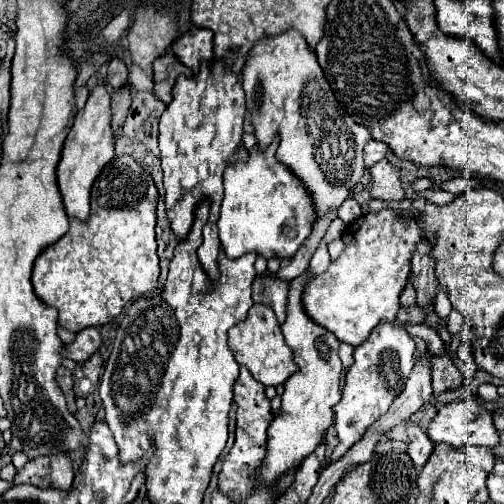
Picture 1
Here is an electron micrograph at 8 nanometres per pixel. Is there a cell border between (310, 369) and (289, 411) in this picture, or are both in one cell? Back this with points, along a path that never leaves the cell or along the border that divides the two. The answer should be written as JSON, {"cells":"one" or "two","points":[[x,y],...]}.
{"cells":"one","points":[[308,392]]}

